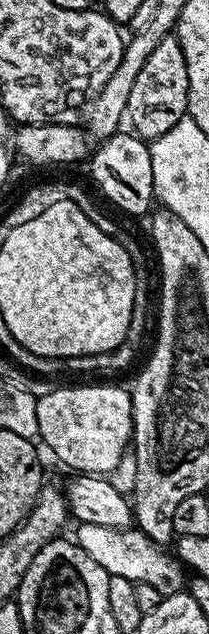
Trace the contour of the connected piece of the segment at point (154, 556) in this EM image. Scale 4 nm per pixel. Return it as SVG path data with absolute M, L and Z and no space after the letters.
M80 522L77 529L79 531L73 535L74 541L85 553L93 556L93 560L97 560L97 564L101 564L101 568L105 568L105 572L110 574L112 579L124 578L128 584L136 582L153 584L153 588L157 588L157 592L164 596L180 593L184 589L185 578L183 582L183 570L179 567L178 560L173 555L166 554L163 551L166 549L160 543L142 534L138 528L118 530L104 528L102 524Z

